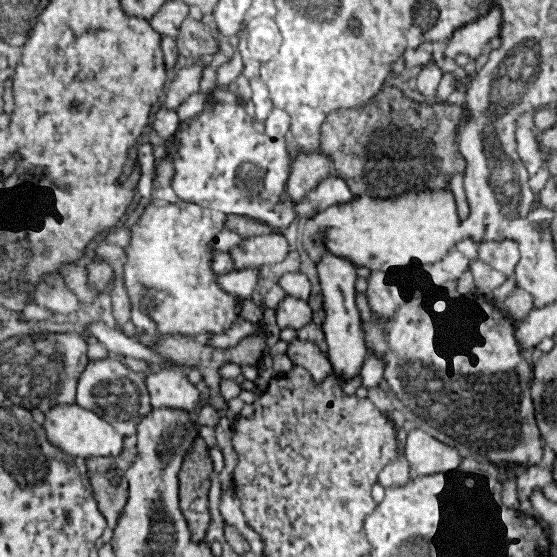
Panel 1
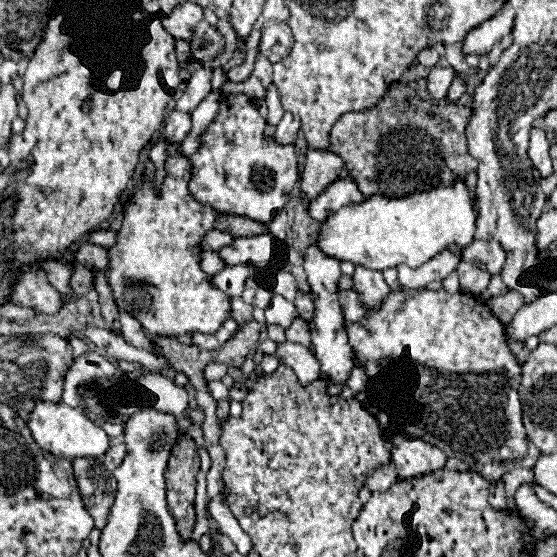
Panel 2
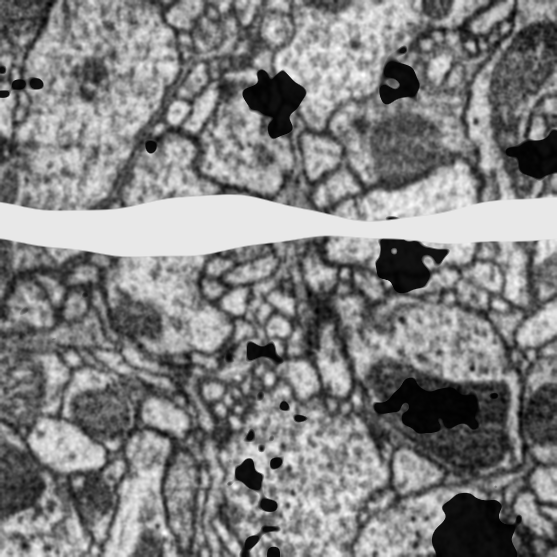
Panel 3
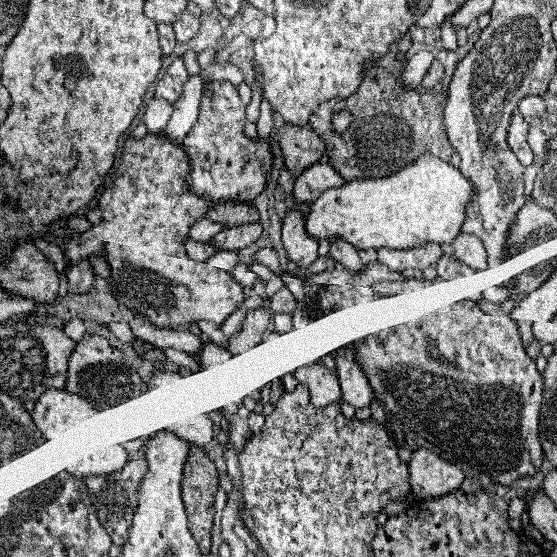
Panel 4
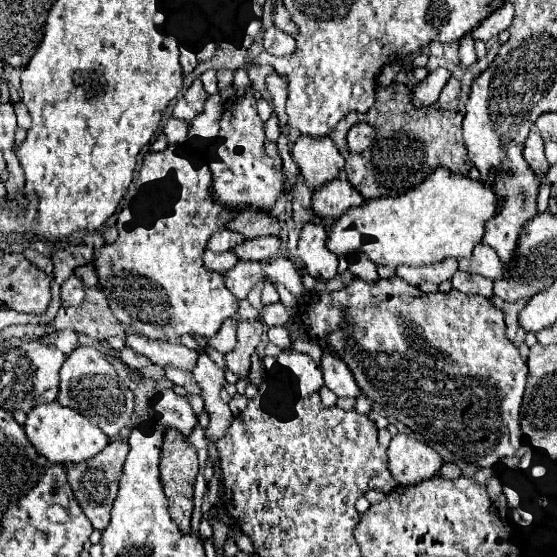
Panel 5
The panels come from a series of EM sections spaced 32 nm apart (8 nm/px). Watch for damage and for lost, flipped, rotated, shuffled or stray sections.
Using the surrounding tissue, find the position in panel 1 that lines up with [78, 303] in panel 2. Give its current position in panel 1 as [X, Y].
[91, 304]

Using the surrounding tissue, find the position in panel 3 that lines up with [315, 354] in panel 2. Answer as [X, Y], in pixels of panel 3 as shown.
[315, 364]

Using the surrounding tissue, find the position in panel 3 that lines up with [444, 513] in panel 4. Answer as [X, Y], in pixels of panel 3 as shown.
[424, 511]

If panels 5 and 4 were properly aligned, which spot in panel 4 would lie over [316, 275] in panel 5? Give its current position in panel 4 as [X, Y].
[297, 259]

